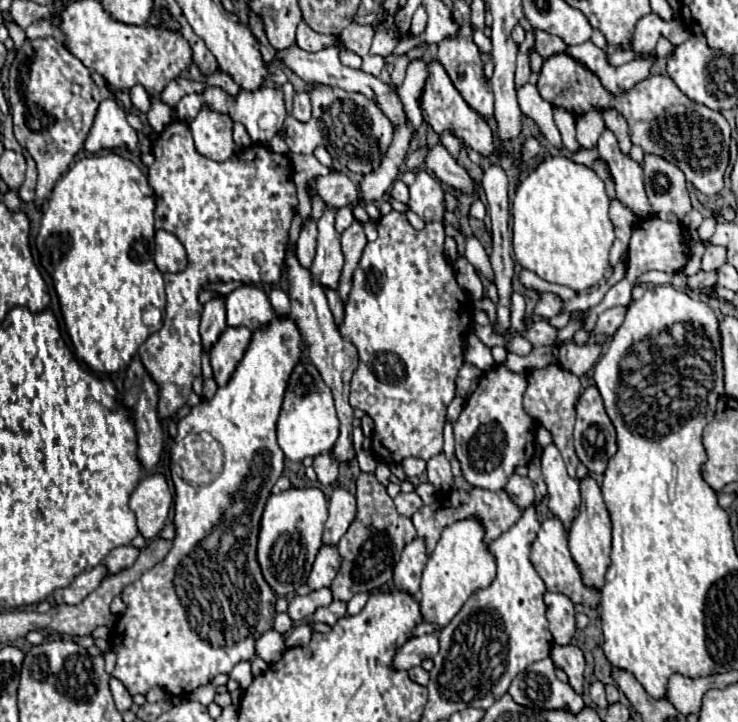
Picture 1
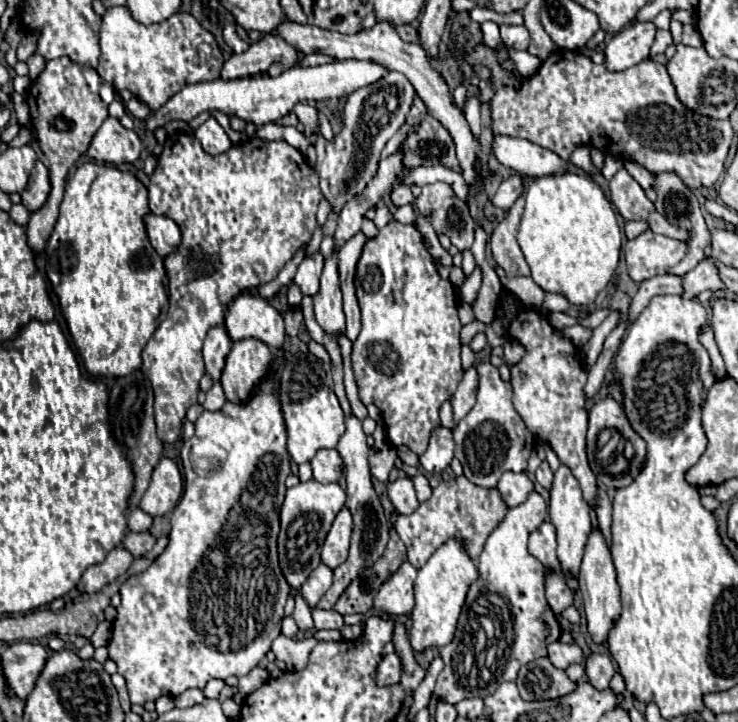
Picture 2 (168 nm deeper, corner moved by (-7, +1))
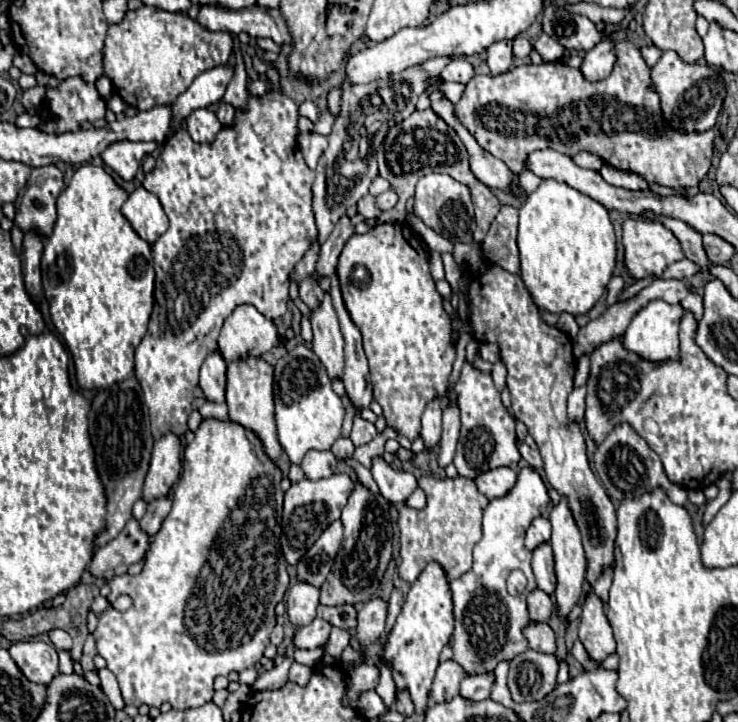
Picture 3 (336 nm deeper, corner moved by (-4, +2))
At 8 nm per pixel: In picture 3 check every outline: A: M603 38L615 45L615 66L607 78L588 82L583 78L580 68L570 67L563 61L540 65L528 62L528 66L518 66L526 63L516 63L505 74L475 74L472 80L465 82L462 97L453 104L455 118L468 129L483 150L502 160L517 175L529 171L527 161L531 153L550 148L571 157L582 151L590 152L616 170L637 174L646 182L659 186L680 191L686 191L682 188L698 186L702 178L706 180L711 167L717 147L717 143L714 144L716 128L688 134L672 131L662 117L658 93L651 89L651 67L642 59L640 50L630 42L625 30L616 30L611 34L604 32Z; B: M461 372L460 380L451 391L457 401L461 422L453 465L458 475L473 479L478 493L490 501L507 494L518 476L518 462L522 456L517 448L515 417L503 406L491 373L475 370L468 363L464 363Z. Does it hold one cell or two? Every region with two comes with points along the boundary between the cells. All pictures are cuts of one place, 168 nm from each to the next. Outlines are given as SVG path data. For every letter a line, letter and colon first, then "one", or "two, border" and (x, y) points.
A: one
B: two, border (516, 469), (505, 465), (493, 467), (482, 471), (473, 479)

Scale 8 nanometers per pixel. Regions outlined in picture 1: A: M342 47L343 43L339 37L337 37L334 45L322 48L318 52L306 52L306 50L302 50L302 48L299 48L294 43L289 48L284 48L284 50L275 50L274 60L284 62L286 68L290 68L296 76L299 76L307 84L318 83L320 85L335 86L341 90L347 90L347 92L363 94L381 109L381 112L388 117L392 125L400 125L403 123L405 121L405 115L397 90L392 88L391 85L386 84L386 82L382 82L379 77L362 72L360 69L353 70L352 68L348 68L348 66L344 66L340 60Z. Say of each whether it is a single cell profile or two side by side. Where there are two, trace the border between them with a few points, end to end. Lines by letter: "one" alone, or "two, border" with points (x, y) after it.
A: one

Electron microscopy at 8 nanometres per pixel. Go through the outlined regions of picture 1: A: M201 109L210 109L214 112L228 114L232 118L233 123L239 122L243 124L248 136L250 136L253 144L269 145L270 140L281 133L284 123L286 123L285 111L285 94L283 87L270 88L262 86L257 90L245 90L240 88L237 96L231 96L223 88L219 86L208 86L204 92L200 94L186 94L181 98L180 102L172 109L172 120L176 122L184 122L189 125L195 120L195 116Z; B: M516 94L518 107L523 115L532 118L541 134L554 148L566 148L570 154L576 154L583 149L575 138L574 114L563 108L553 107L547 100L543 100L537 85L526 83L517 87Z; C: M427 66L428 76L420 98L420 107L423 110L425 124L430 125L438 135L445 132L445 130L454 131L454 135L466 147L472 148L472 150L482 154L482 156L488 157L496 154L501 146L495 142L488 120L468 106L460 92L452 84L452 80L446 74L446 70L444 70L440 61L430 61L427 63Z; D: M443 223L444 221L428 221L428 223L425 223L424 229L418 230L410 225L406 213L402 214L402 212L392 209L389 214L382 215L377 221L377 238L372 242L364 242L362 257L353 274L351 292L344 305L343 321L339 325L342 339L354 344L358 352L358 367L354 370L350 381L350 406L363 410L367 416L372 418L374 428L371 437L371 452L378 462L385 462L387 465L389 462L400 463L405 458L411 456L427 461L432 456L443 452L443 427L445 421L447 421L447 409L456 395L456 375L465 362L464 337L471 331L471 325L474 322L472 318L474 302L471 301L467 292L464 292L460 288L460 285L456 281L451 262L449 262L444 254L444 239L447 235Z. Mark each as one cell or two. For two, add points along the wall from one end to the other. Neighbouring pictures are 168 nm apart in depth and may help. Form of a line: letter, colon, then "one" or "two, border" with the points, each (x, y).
A: one
B: two, border (553, 107), (553, 122), (564, 147)
C: one
D: one

